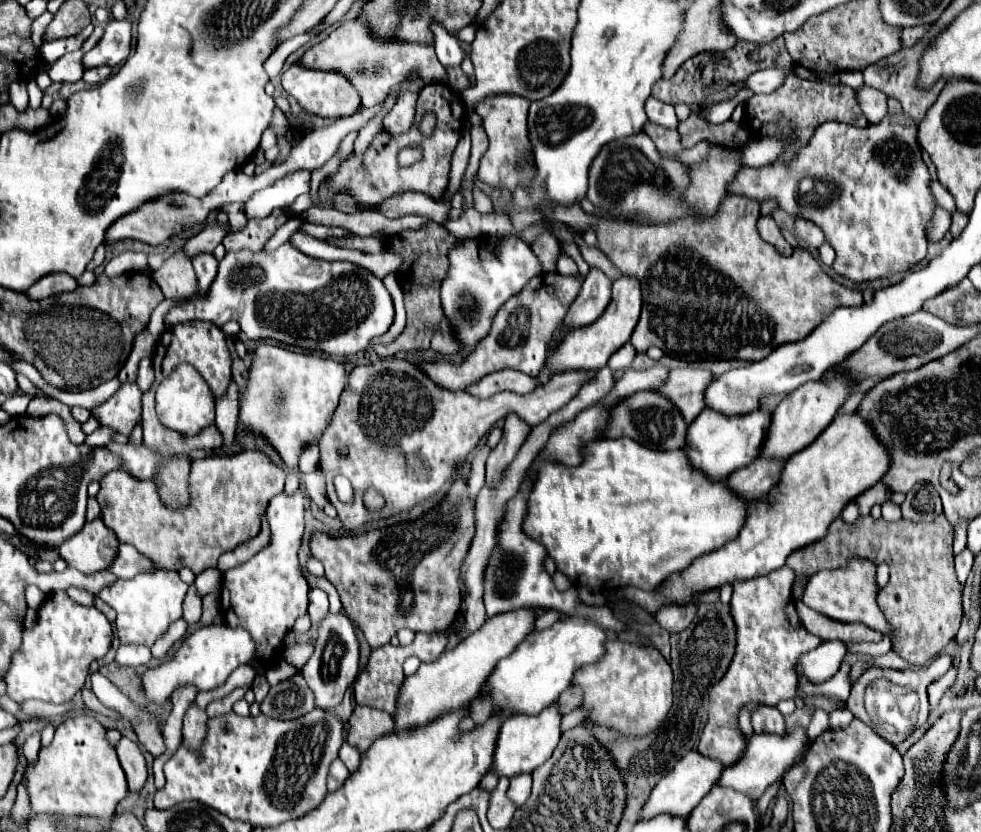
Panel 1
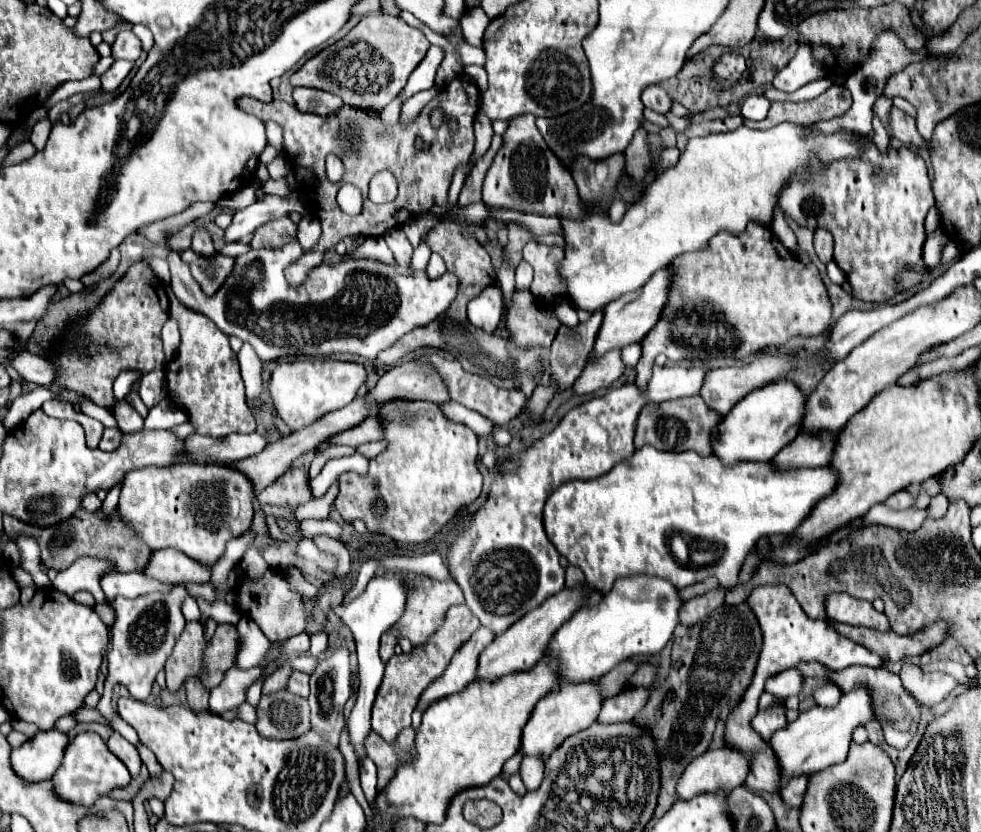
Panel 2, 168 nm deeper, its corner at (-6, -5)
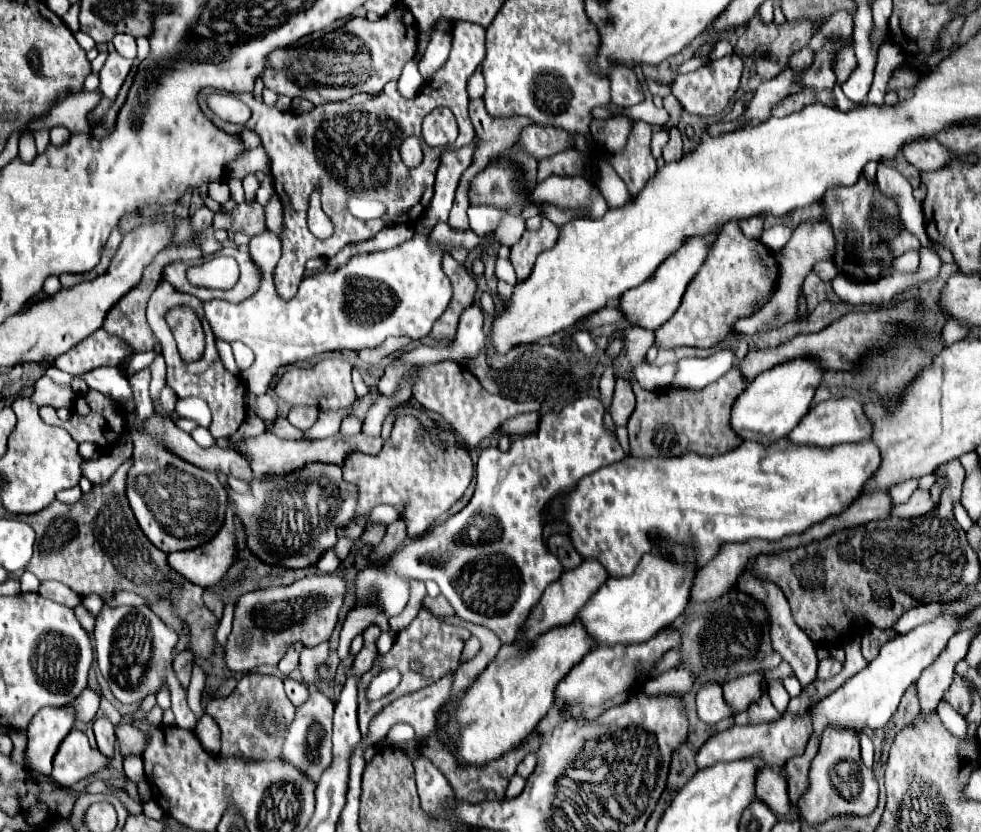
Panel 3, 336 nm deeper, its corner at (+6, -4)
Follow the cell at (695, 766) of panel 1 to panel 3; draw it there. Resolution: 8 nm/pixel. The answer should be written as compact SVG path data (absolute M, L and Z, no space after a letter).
M785 712L779 720L775 722L763 722L763 724L749 724L749 726L731 726L715 736L709 738L707 744L697 754L697 764L699 768L713 766L715 762L733 762L739 758L747 758L753 754L763 754L771 766L775 764L785 764L789 758L803 754L807 742L811 738L811 718L807 712L801 712L797 716Z

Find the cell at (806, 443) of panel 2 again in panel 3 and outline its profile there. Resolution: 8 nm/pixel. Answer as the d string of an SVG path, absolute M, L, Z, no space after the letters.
M831 398L825 402L819 402L809 410L807 416L791 430L789 440L795 444L817 444L823 448L843 444L843 442L861 442L867 440L873 432L873 422L865 414L861 402L853 398Z

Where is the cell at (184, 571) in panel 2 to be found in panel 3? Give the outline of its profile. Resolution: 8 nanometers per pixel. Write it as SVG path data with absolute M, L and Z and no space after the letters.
M227 508L225 522L211 538L211 542L205 542L203 546L197 546L195 550L181 550L169 554L169 564L173 570L177 570L181 576L185 576L189 582L195 582L197 586L215 586L227 568L231 566L235 556L235 524L233 524L233 510Z

